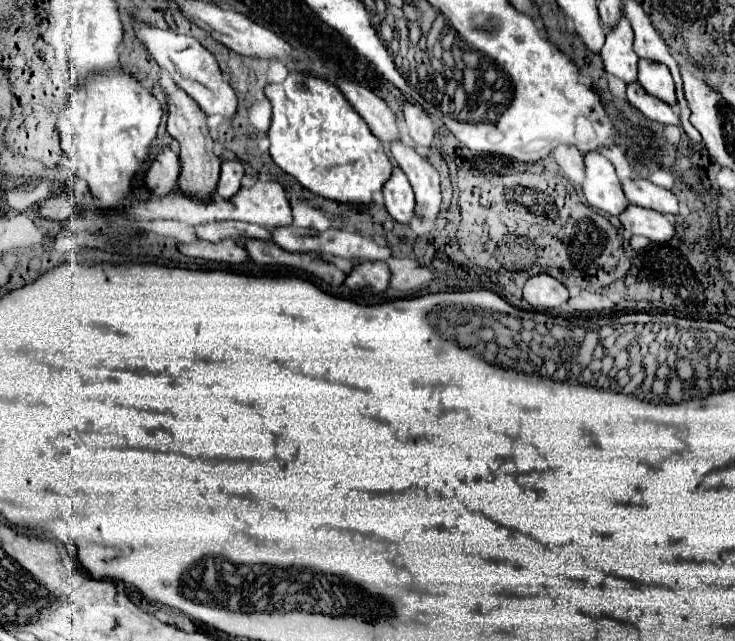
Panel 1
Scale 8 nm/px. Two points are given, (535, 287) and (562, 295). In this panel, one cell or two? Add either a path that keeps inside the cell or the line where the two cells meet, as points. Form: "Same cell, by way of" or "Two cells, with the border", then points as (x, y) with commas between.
Same cell, by way of (547, 300)

